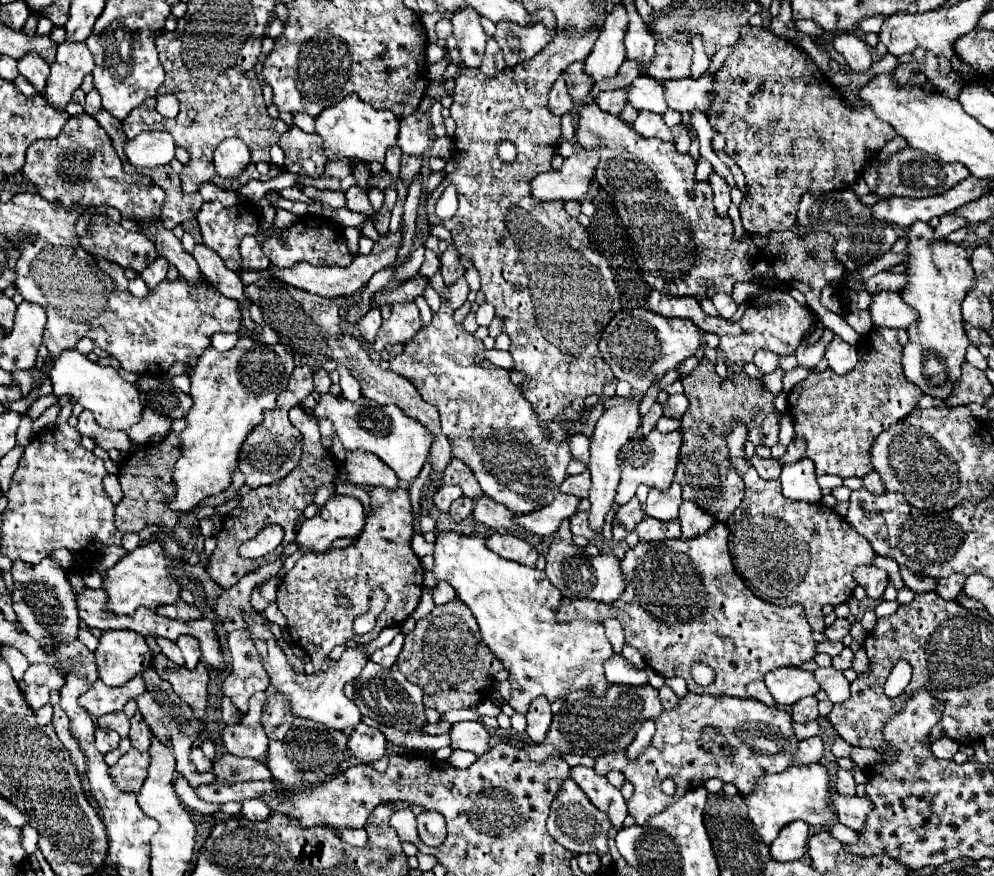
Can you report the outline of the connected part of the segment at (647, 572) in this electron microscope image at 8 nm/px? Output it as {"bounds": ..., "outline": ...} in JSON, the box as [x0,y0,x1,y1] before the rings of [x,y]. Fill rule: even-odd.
{"bounds":[558,522,816,706],"outline":[[[716,522],[704,536],[692,540],[662,540],[662,542],[638,542],[634,548],[628,548],[626,556],[620,562],[626,588],[622,596],[612,604],[564,598],[558,620],[590,620],[604,622],[616,618],[624,632],[626,642],[642,654],[646,664],[662,674],[664,678],[680,676],[686,680],[688,690],[696,694],[714,694],[714,696],[736,696],[736,698],[754,698],[768,706],[776,706],[774,696],[764,684],[764,674],[778,666],[796,666],[816,658],[816,640],[812,638],[812,628],[806,620],[804,606],[774,606],[756,598],[750,588],[736,574],[730,554],[728,554],[728,528],[726,524]],[[692,664],[708,664],[716,672],[716,680],[710,686],[698,686],[692,680]]]}

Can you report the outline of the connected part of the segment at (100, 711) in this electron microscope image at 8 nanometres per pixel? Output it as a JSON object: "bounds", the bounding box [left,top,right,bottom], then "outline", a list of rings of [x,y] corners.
{"bounds":[80,676,144,718],"outline":[[[136,676],[118,688],[108,688],[104,682],[96,680],[96,684],[80,696],[80,706],[84,706],[92,716],[100,718],[110,712],[118,712],[126,706],[128,700],[140,696],[144,692],[144,678]]]}

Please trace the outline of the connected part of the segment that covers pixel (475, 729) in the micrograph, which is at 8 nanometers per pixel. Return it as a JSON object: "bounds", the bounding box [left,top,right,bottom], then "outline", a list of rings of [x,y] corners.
{"bounds":[452,722,492,756],"outline":[[[458,722],[452,726],[452,748],[470,750],[482,756],[492,750],[490,732],[480,722]]]}

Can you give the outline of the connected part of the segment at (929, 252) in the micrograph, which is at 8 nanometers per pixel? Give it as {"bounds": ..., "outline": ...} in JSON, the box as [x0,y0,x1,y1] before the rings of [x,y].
{"bounds":[902,222,976,400],"outline":[[[916,222],[908,230],[908,282],[902,288],[902,298],[918,312],[918,324],[908,328],[908,344],[904,346],[902,368],[908,382],[916,384],[924,394],[946,400],[962,376],[962,364],[966,362],[968,336],[962,320],[962,300],[976,284],[972,266],[968,262],[968,254],[962,246],[934,240],[934,230],[926,222]]]}

